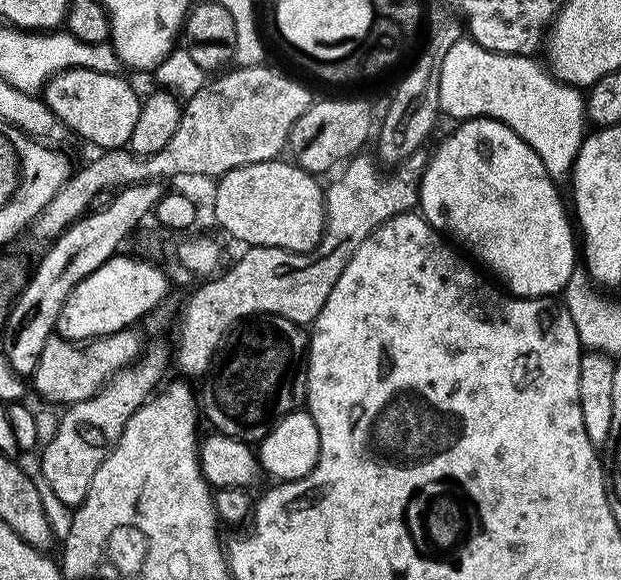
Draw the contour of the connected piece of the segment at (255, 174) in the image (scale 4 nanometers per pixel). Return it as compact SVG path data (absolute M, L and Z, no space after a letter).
M293 160L256 162L229 170L216 179L213 214L237 242L246 247L266 246L306 254L319 244L325 231L325 191L312 173Z

